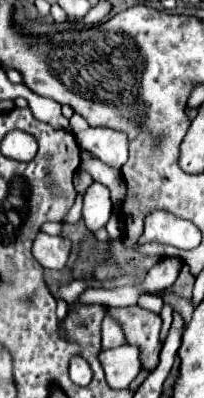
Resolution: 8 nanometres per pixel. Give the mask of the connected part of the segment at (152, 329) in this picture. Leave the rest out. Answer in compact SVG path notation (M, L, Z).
M121 307L111 309L111 315L121 323L128 345L137 345L141 349L143 369L153 371L159 363L159 331L161 317L143 309L143 307Z

